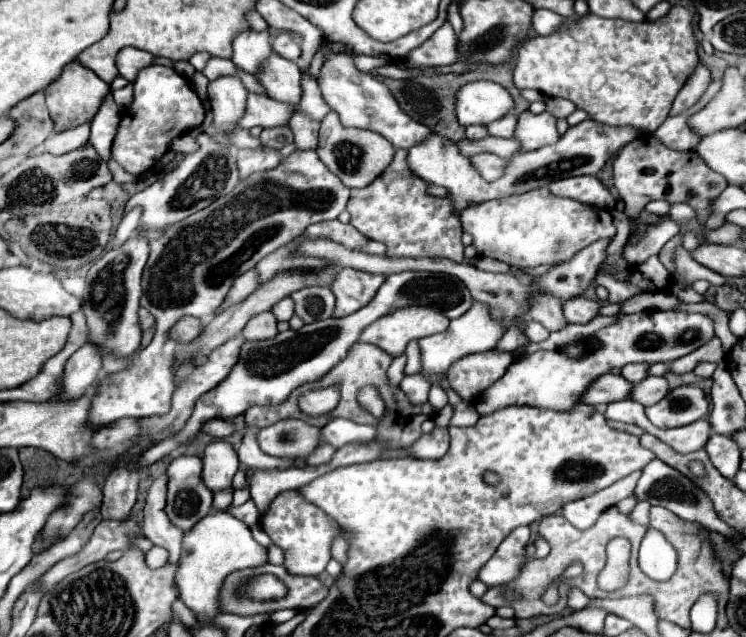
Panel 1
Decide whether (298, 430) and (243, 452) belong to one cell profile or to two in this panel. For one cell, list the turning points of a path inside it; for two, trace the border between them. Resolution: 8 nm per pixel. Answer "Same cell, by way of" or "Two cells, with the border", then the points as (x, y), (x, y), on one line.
Two cells, with the border (259, 428), (258, 434), (255, 434), (255, 436), (260, 449), (266, 455), (290, 458), (299, 463)

